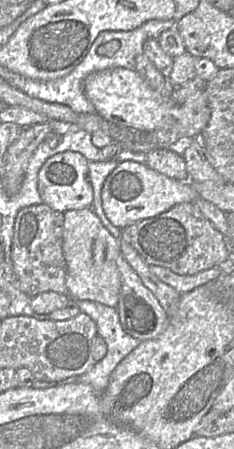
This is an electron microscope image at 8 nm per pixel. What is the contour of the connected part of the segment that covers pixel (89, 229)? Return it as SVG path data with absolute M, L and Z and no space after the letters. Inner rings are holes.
M92 208L70 210L64 213L63 254L66 262L66 286L70 299L89 300L106 306L117 306L121 278L116 260L121 255L119 238L114 237L101 223Z

